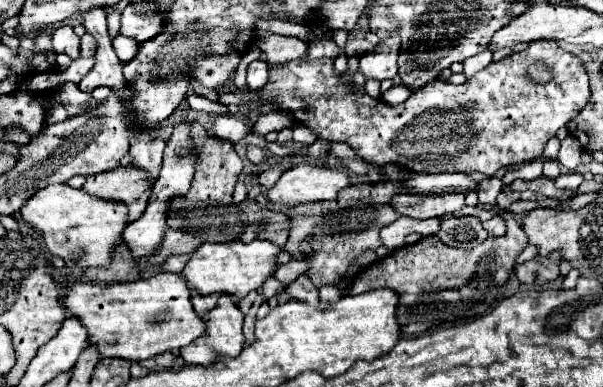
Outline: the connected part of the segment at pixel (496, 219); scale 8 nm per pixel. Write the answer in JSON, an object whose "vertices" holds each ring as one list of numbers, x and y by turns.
{"vertices":[[494,215,490,221,484,221,482,225,484,225,486,231,488,231,490,235,494,235,494,237,506,233,506,225,504,225,504,219,502,219,500,215]]}

